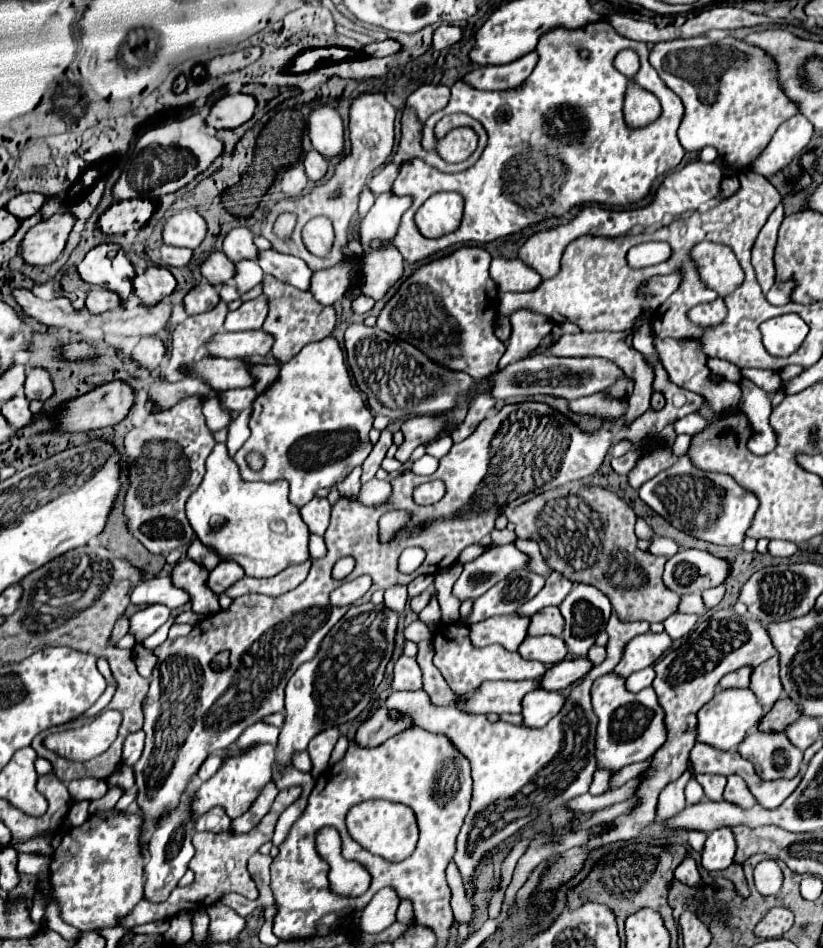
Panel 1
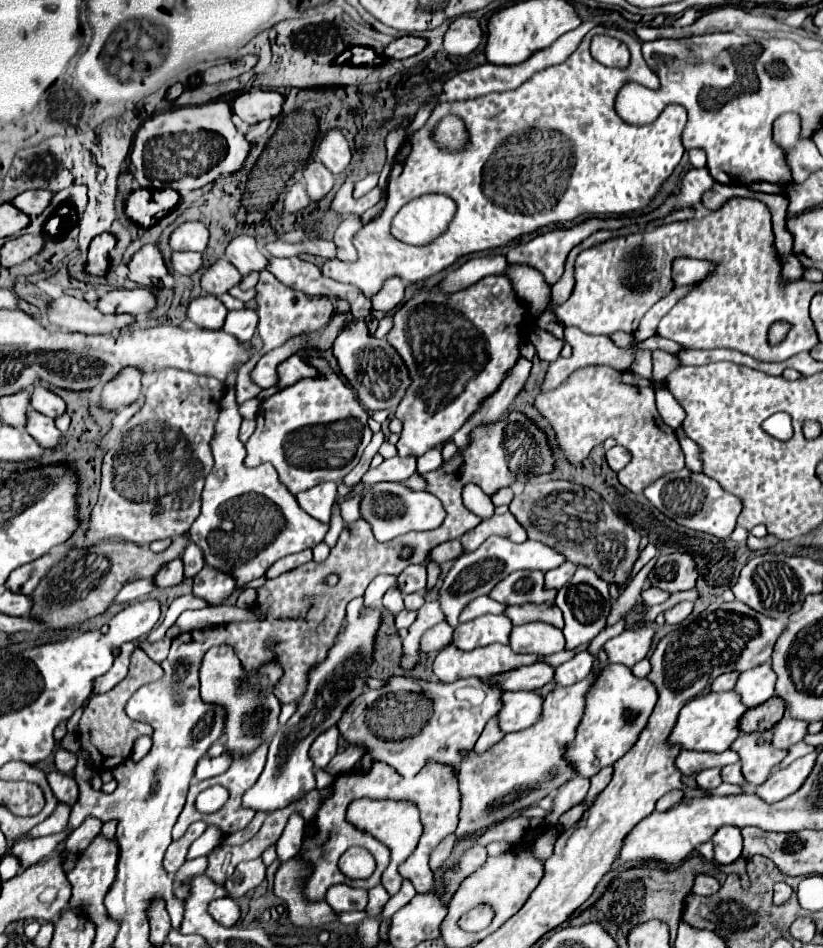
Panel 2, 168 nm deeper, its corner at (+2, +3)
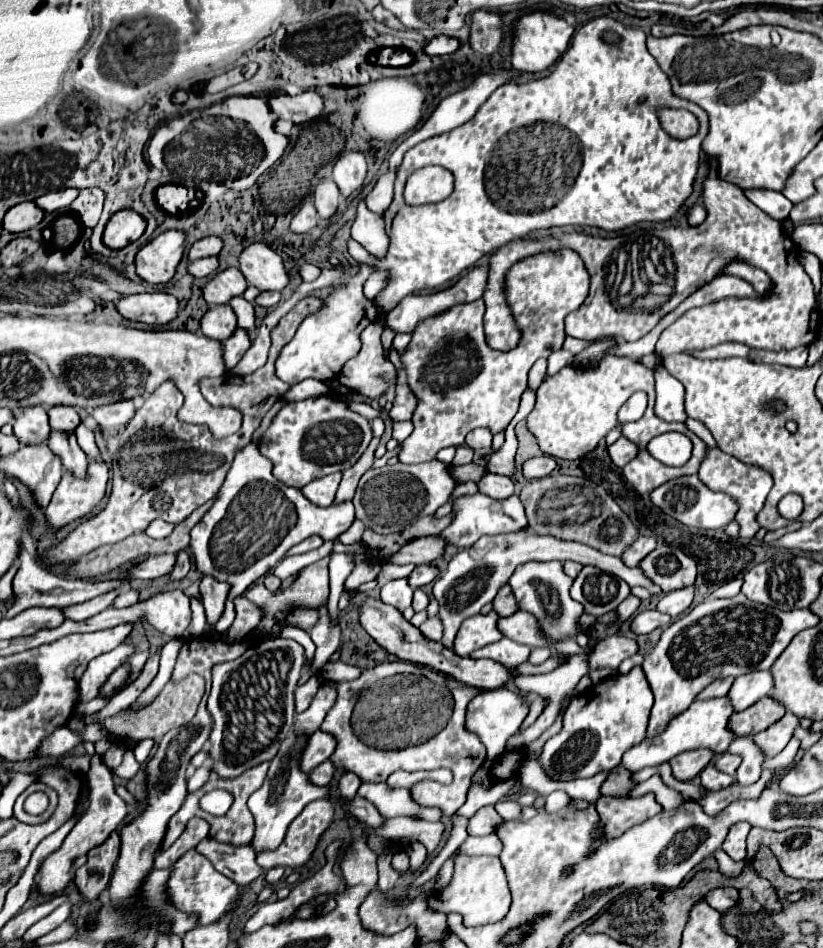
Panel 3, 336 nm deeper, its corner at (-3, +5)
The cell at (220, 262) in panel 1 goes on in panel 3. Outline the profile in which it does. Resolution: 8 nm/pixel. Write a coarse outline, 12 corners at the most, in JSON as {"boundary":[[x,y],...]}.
{"boundary":[[238,268],[218,272],[204,288],[208,306],[226,304],[246,290]]}

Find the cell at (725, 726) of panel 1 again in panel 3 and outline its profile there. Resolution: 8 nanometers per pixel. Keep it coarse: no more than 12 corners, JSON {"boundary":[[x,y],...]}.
{"boundary":[[730,698],[696,700],[660,736],[632,746],[622,768],[638,772],[676,754],[728,750]]}

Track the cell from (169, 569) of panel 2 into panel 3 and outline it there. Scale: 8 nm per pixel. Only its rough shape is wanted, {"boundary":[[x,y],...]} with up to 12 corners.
{"boundary":[[174,554],[152,556],[132,566],[140,580],[168,576],[176,562]]}

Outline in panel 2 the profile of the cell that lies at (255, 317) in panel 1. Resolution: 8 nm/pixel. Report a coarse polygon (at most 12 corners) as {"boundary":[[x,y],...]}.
{"boundary":[[229,312],[223,330],[249,346],[257,328],[257,312]]}

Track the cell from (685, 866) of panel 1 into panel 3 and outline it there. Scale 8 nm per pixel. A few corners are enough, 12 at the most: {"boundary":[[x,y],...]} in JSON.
{"boundary":[[714,888],[704,900],[726,912],[738,902],[738,890]]}

